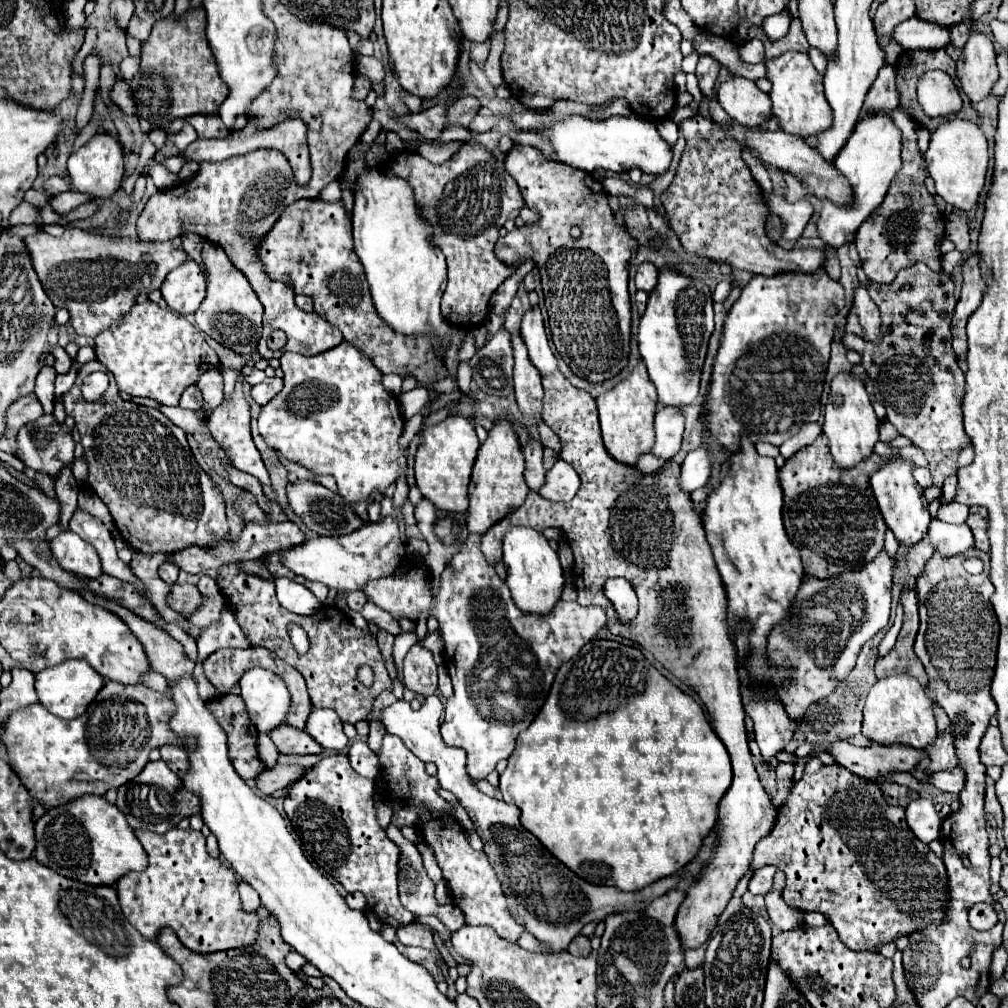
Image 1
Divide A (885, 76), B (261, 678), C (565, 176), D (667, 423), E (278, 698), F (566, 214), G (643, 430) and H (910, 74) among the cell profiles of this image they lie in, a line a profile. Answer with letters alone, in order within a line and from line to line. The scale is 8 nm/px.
A
B E
C F
D
G
H

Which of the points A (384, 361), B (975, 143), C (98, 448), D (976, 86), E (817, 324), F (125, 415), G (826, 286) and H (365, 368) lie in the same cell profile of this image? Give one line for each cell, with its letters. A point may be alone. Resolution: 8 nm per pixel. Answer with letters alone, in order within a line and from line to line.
A
B
C F
D
E G
H

